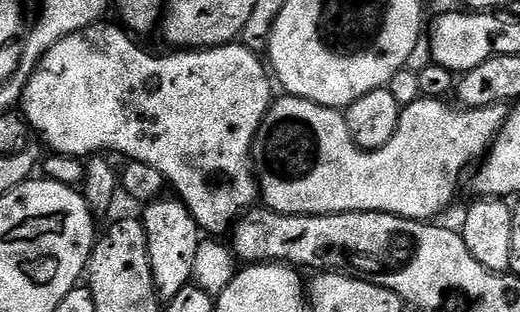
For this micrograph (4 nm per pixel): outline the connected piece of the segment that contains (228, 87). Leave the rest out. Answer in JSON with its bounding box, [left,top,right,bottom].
[21,21,273,237]

